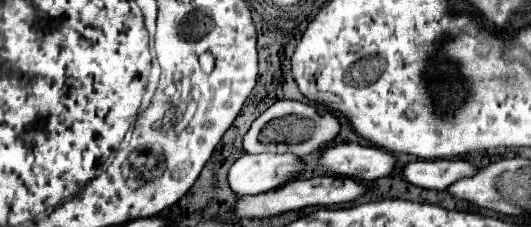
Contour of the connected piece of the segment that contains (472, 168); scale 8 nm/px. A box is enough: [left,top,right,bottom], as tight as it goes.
[403,160,479,190]

